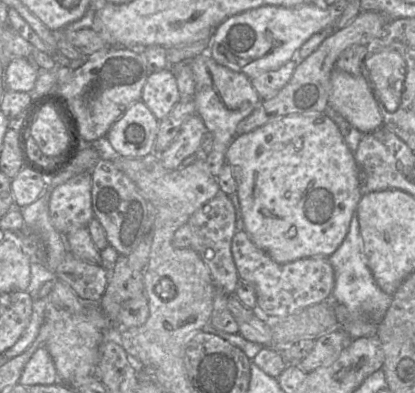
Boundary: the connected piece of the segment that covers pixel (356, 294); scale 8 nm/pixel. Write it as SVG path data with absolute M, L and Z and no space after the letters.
M356 211L344 240L328 260L334 270L335 278L332 299L347 308L346 320L339 328L346 331L352 339L376 336L378 322L386 314L392 296L380 289L369 268Z

